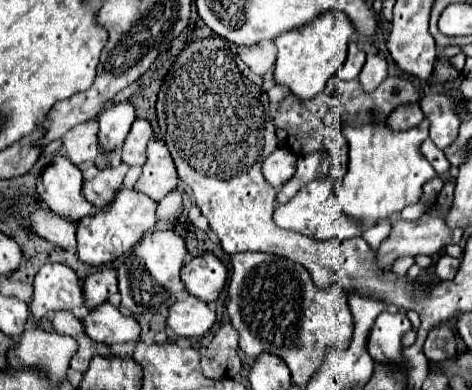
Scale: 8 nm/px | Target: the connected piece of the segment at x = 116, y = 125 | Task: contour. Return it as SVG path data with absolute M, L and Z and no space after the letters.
M119 102L99 114L99 150L103 154L115 150L119 144L125 142L129 128L135 120L135 110L129 102Z

